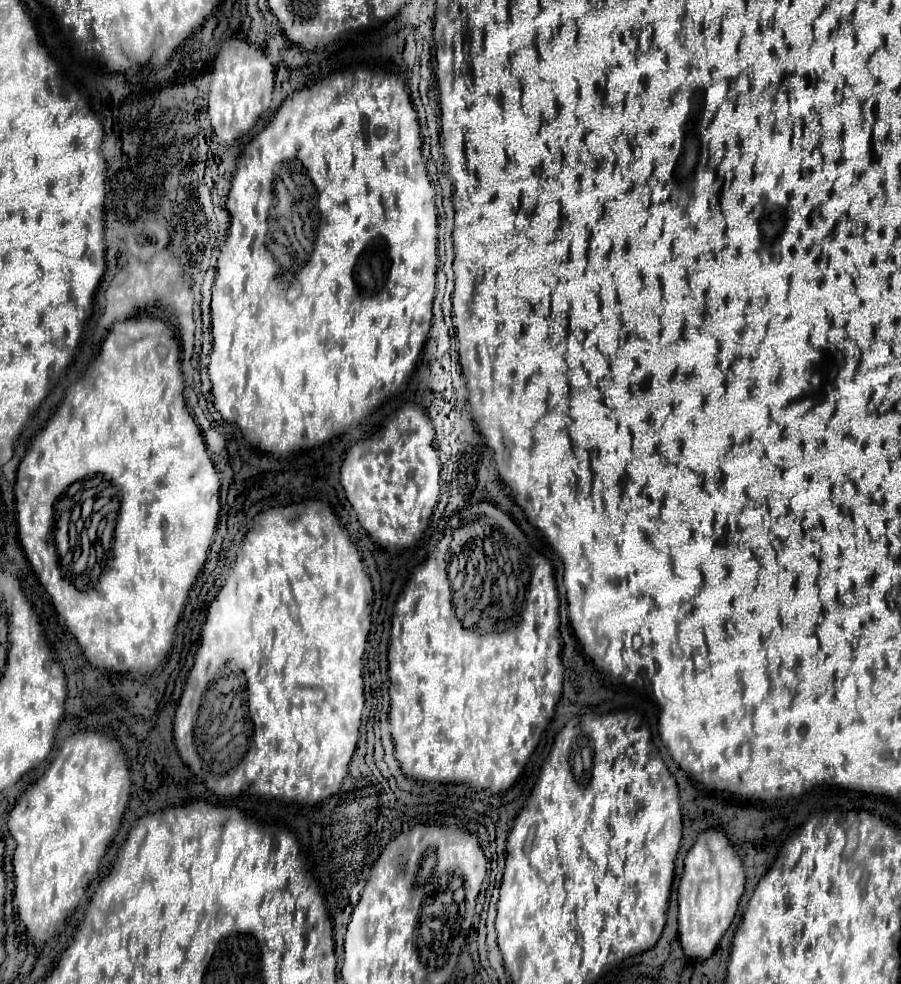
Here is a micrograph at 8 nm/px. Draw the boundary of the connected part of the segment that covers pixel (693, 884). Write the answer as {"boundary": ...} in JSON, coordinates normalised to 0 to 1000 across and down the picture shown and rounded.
{"boundary":[[[798,842],[778,847],[762,867],[760,885],[754,897],[754,956],[762,973],[787,975],[791,971],[816,932],[825,903],[827,885],[820,867],[811,861],[805,847]]]}

